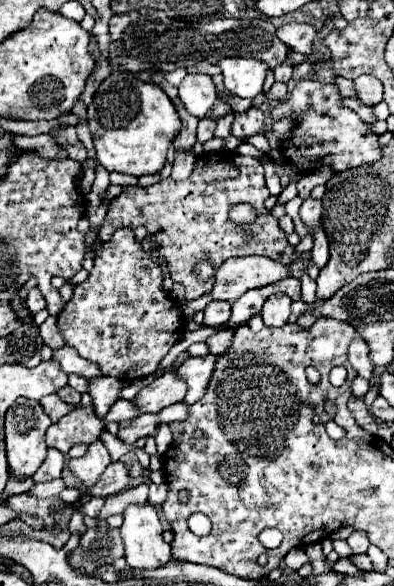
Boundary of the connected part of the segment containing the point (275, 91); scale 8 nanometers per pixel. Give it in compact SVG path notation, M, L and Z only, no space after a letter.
M278 81L270 87L270 91L268 91L268 93L264 93L264 97L266 97L266 99L274 99L274 101L284 101L284 99L286 99L286 95L288 95L286 83L278 83Z

